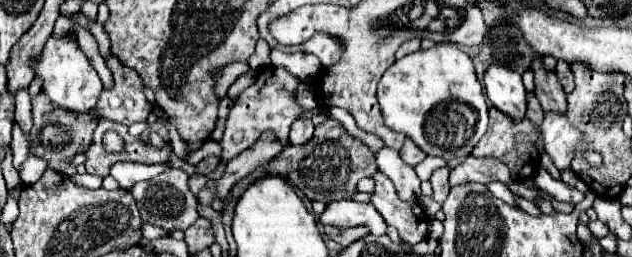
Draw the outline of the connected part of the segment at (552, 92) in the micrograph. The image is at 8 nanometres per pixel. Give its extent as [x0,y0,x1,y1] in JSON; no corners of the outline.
[534,60,566,114]

